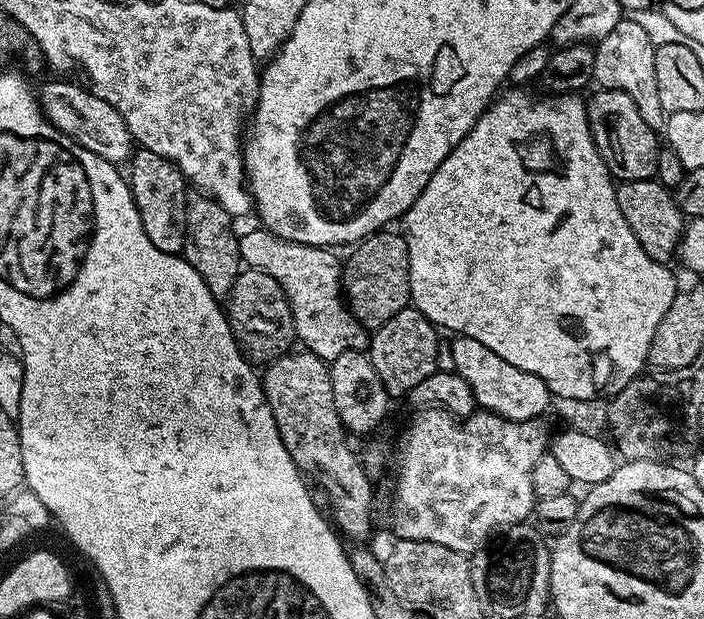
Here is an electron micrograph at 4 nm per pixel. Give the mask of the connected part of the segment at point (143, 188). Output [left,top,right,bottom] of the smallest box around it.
[130,148,189,253]

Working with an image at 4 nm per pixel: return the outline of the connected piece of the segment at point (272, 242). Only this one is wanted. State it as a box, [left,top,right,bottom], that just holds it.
[239,226,369,362]

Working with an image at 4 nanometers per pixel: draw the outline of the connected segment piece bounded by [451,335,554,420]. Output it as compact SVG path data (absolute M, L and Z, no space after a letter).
M457 335L452 344L451 367L459 376L466 378L470 390L474 394L477 405L483 411L493 412L507 420L535 420L543 417L548 403L554 400L548 383L538 374L526 374L526 370L518 370L518 366L510 366L506 358L498 358L490 346L482 346L469 336Z

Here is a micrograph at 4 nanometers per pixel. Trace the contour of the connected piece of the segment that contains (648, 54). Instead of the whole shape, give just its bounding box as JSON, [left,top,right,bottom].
[592,18,666,130]

